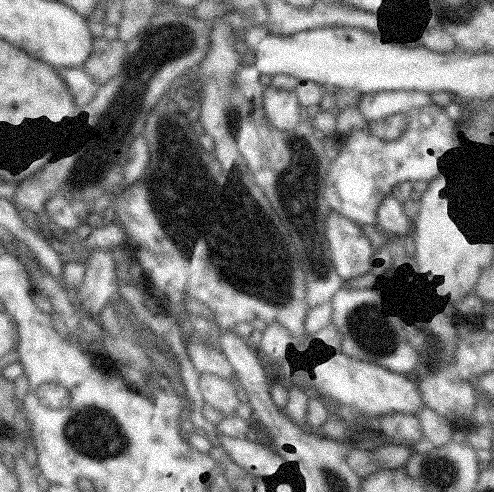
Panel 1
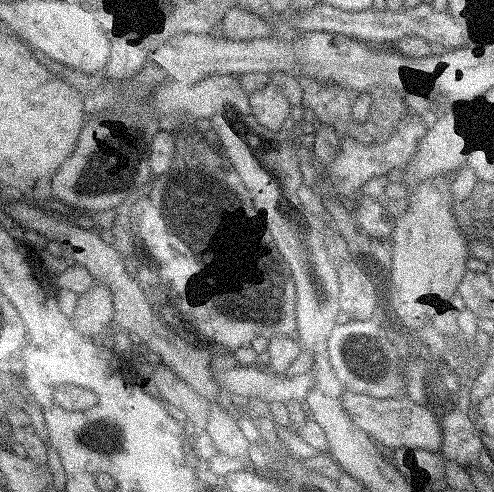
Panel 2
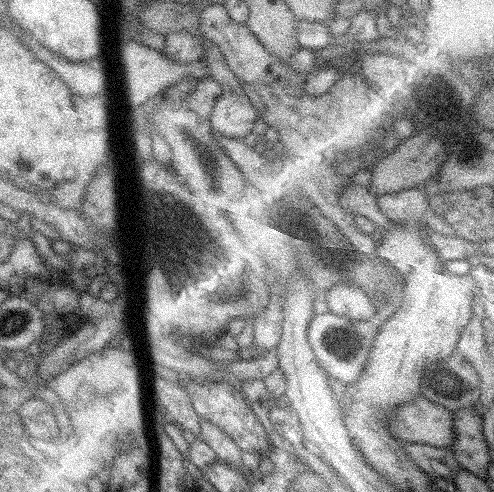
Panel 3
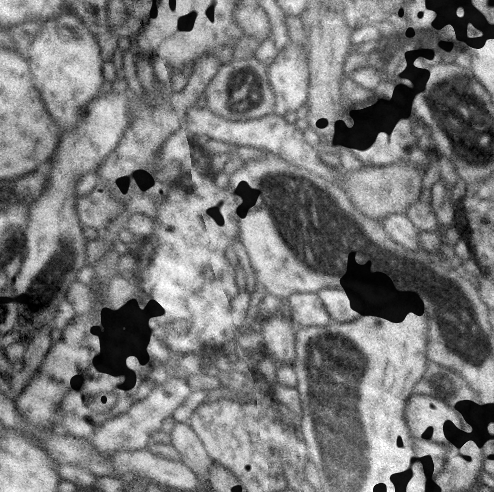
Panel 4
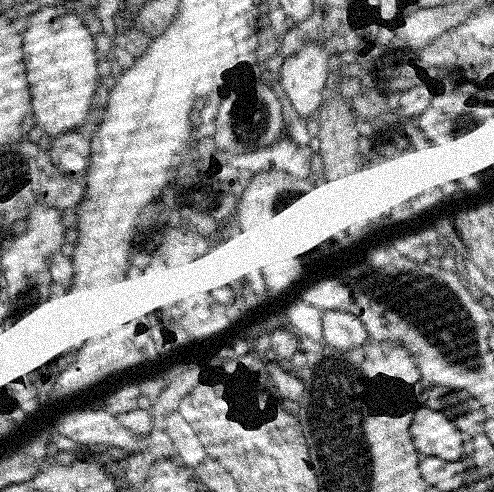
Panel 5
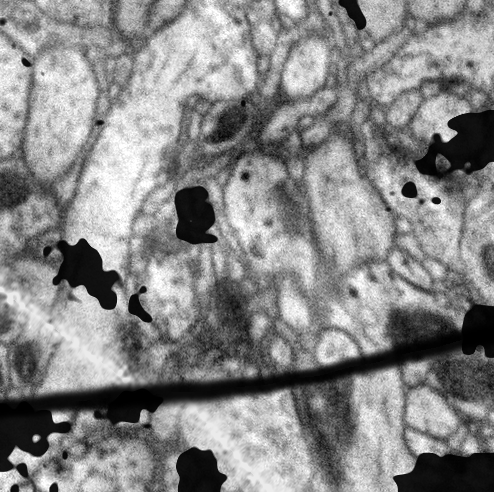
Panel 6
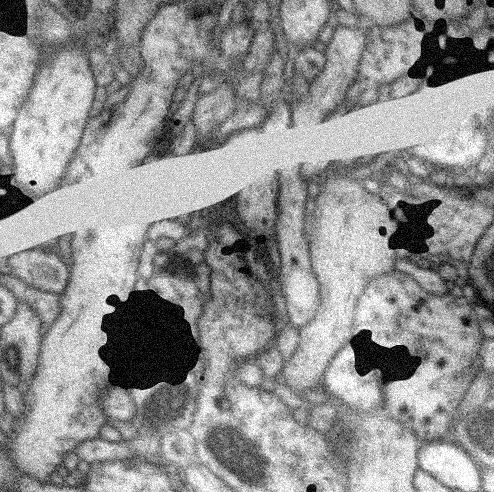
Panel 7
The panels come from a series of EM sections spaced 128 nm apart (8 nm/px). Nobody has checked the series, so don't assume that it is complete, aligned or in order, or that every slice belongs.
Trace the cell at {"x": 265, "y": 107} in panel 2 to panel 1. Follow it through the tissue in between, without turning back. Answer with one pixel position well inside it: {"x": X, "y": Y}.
{"x": 281, "y": 107}

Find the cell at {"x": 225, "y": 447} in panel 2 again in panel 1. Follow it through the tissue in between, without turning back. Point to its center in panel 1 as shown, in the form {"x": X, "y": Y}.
{"x": 219, "y": 393}

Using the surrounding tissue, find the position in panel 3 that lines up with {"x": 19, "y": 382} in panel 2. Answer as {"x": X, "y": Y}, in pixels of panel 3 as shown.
{"x": 41, "y": 381}

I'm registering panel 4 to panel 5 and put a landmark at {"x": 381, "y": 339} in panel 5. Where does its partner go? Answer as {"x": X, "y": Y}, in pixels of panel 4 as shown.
{"x": 377, "y": 322}

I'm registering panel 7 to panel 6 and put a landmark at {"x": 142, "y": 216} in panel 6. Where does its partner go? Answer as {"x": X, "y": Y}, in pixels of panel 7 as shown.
{"x": 155, "y": 229}

